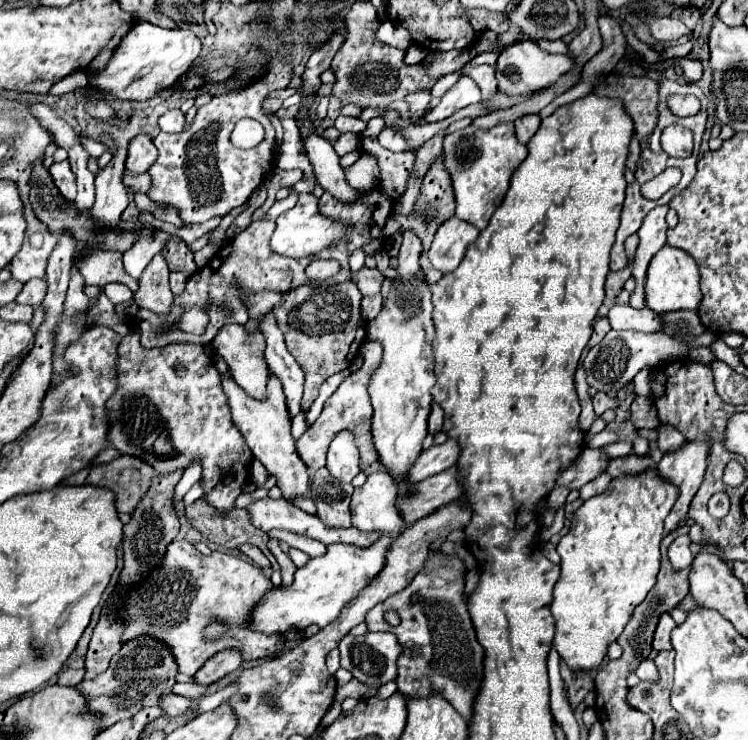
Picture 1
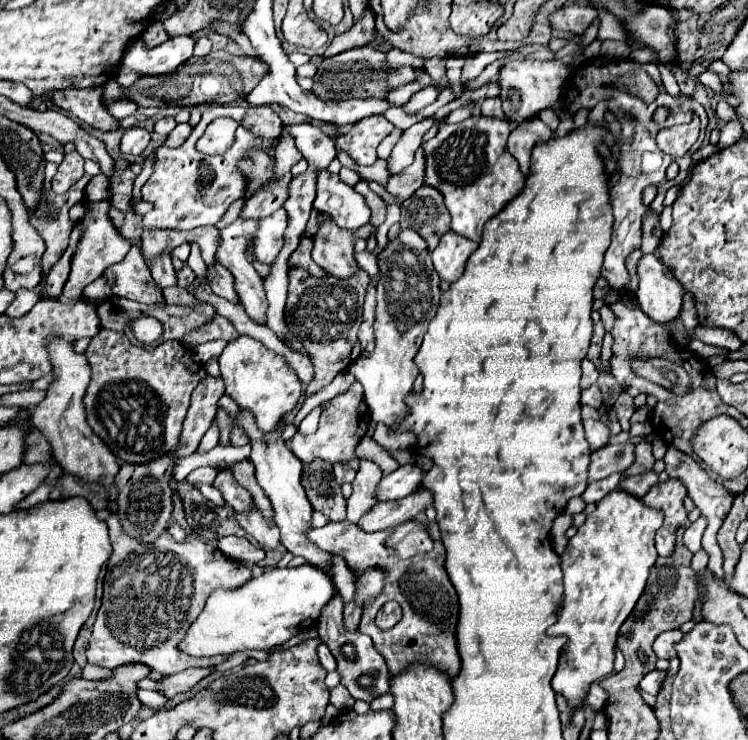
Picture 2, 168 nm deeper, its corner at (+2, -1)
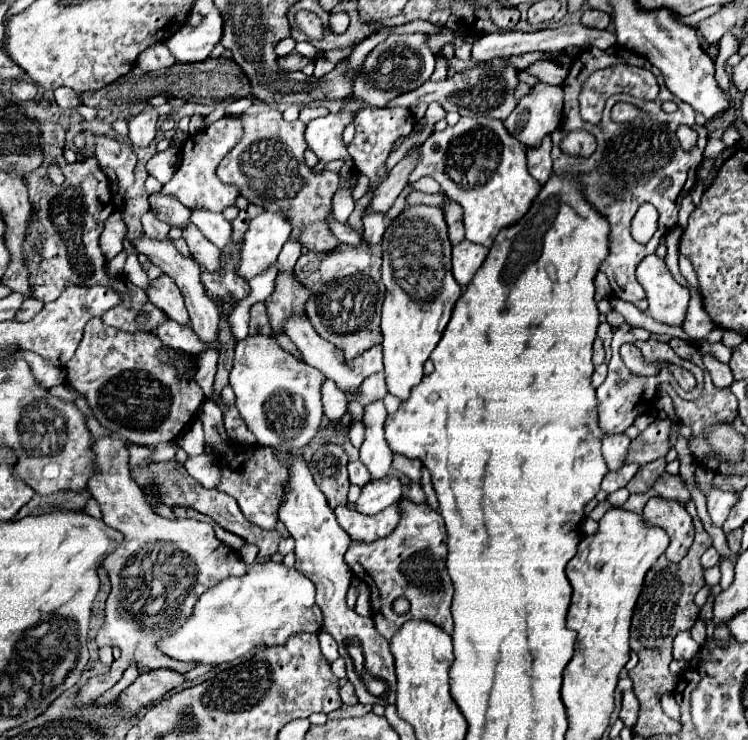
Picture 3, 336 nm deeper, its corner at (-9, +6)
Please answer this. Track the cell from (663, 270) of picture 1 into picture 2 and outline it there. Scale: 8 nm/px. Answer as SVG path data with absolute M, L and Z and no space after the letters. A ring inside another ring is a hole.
M645 254L637 264L639 308L657 324L673 322L683 306L683 286L665 270L655 254Z

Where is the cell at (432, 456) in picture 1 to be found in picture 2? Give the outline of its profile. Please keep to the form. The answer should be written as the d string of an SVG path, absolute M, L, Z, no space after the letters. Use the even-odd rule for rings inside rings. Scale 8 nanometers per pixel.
M405 464L399 466L395 472L383 476L377 484L375 490L375 500L377 502L387 502L387 500L399 500L409 496L415 488L421 486L423 480L423 472L419 466L415 464Z

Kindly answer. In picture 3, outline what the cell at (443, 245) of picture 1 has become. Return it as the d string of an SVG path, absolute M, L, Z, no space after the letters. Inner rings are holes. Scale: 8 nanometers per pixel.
M468 239L452 247L452 273L460 285L468 285L482 261L488 255L488 247L480 247Z

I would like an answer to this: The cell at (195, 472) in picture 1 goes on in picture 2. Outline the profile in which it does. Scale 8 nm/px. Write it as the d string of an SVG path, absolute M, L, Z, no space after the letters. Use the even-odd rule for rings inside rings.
M213 420L213 424L211 424L209 430L205 432L205 436L203 436L197 452L199 452L199 454L205 454L205 452L209 452L211 448L215 448L217 444L219 444L219 426L217 426L217 422Z

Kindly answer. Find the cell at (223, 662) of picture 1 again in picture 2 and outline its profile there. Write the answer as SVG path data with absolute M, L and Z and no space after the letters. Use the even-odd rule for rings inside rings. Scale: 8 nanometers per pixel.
M189 668L189 670L177 672L177 674L163 676L157 682L157 692L163 694L165 698L173 698L175 694L189 692L197 682L201 682L209 674L211 674L211 668Z

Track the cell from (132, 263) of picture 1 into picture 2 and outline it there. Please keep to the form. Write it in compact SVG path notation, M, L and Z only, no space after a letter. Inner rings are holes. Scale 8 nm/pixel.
M209 106L203 112L201 122L193 128L191 136L175 150L167 146L159 146L151 158L155 160L153 174L151 178L143 184L141 194L143 200L153 204L153 210L143 216L143 228L145 230L155 230L155 228L177 228L177 230L193 230L199 226L209 226L217 224L221 216L227 212L231 202L239 200L245 196L245 176L237 170L237 162L245 156L245 152L257 144L253 140L253 134L249 134L243 126L237 126L235 142L233 146L223 154L223 156L205 156L197 152L195 142L203 136L205 128L219 116L229 116L237 122L245 116L245 108L241 106L225 106L225 108L215 108Z

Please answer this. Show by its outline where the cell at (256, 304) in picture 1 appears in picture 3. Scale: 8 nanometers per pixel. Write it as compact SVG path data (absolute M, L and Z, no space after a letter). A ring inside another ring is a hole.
M194 225L186 227L182 231L182 237L186 239L190 253L192 253L192 259L196 263L200 263L206 271L218 271L220 269L220 249L212 241L208 241L198 231L198 227L194 227Z

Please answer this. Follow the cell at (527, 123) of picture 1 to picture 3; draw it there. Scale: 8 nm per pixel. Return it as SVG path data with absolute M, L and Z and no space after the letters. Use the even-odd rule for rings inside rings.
M546 135L540 143L540 147L528 147L526 157L528 157L528 171L538 183L546 183L550 173L552 173L552 159L550 159L550 149L552 141L550 135Z

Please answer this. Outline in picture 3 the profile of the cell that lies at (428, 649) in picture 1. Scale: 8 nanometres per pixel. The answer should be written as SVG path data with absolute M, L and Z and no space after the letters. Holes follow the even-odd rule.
M400 499L402 519L392 531L392 535L384 539L376 539L376 543L352 543L346 551L346 563L352 569L352 573L364 581L370 587L370 599L372 599L372 619L378 629L378 633L384 639L392 639L392 635L402 627L402 623L410 619L430 621L444 629L444 633L452 635L454 623L452 623L452 595L454 587L450 581L450 575L446 571L446 551L440 545L432 545L426 539L422 539L422 529L426 523L442 523L442 517L432 511L426 503L416 505L408 499ZM398 597L406 597L410 601L410 613L408 615L396 615L392 611L392 601Z

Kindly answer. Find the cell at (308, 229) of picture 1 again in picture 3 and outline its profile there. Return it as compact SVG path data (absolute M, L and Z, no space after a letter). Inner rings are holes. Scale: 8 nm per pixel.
M262 213L260 217L252 219L244 235L238 273L248 281L268 271L276 263L276 257L290 237L290 231L292 225L288 223L288 217L280 213Z

